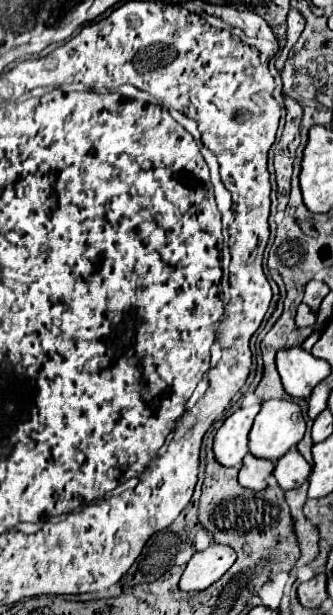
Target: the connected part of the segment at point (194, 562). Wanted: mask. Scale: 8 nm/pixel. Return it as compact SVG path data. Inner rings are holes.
M212 543L208 549L192 555L180 577L180 589L182 591L208 589L232 567L234 561L236 561L236 553L232 547Z

